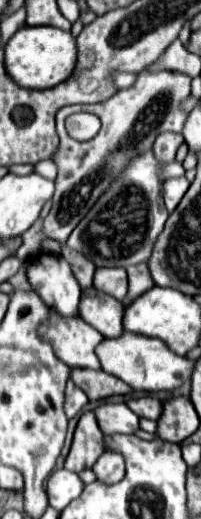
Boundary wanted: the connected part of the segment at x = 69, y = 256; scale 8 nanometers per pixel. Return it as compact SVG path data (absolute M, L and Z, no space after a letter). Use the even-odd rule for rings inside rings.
M62 244L62 256L64 256L64 258L68 260L68 264L72 266L72 272L74 272L74 276L76 276L80 288L82 288L82 290L92 288L92 278L94 278L96 266L94 266L88 258L84 258L82 254L70 250L66 244Z

